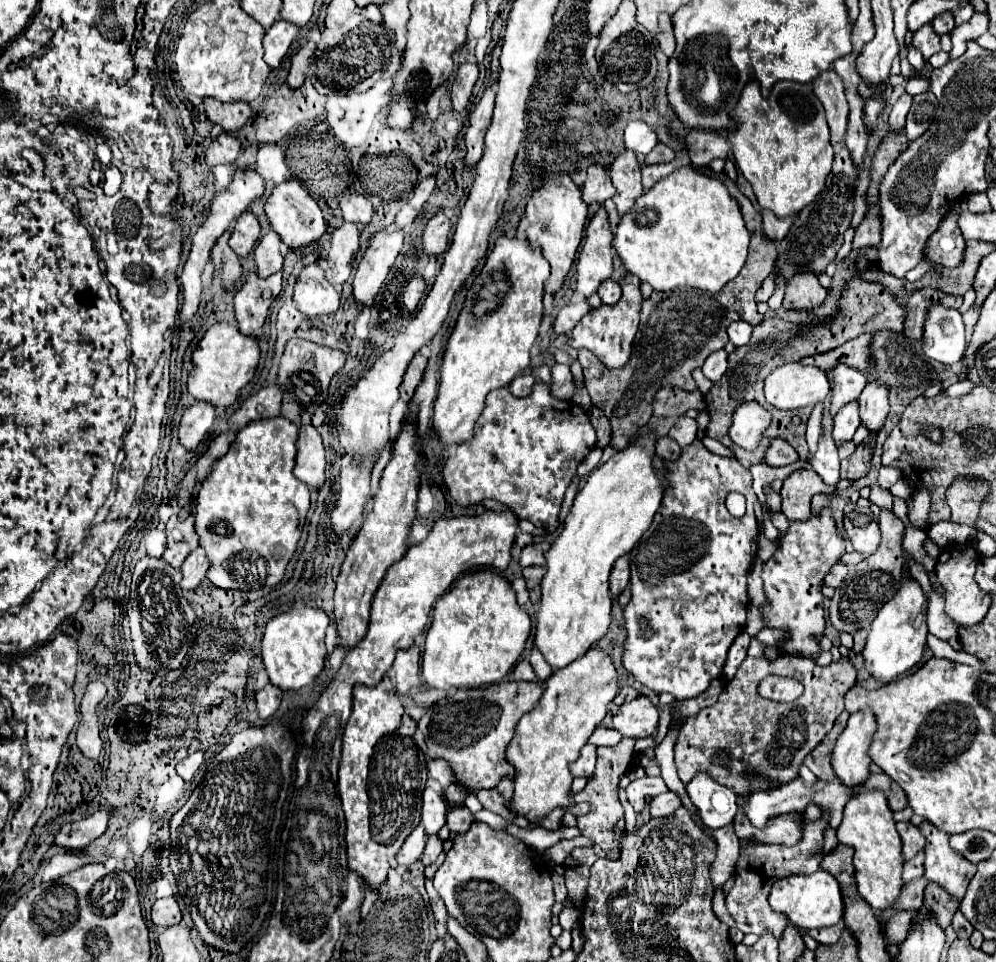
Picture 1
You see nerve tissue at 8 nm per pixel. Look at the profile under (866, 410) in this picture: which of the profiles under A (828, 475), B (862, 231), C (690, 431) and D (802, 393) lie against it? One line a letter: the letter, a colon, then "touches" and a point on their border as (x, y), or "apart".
A: apart
B: apart
C: apart
D: apart

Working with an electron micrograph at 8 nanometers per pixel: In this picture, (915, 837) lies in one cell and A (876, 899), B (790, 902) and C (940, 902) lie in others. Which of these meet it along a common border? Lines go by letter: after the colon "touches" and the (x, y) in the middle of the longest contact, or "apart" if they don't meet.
A: touches (901, 841)
B: apart
C: apart

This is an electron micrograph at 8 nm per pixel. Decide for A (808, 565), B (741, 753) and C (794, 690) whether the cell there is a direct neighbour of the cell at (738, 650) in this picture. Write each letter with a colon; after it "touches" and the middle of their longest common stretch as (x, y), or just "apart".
A: apart
B: touches (736, 671)
C: apart

